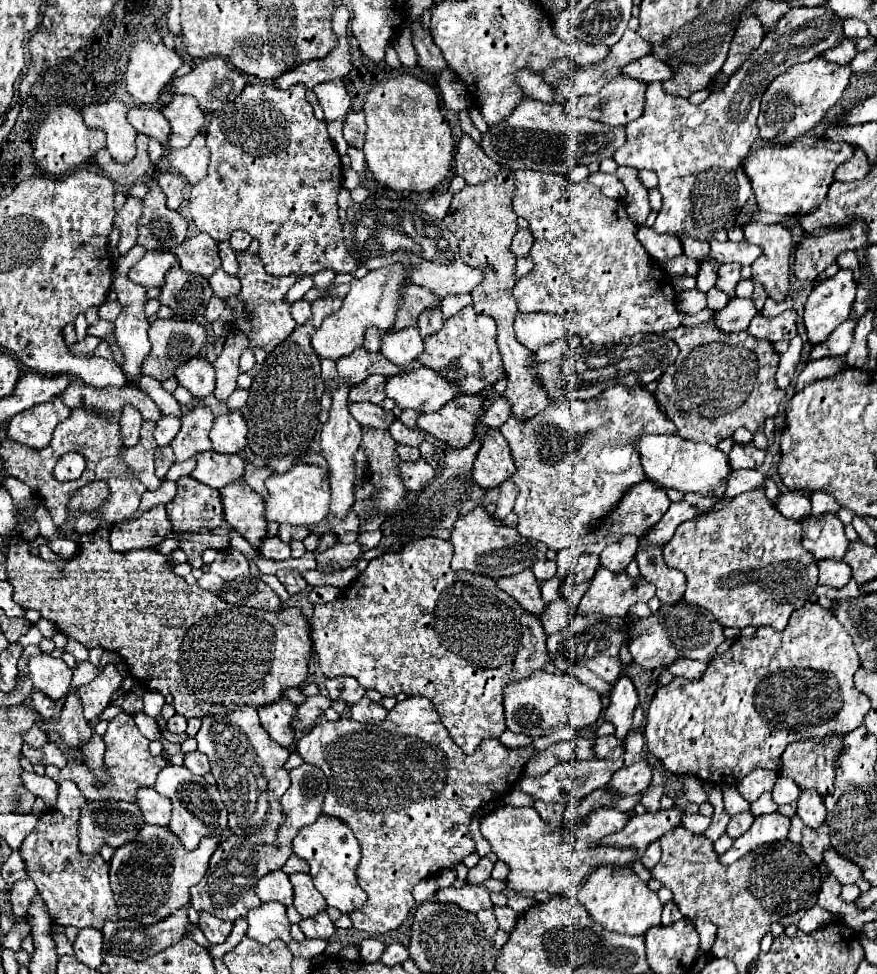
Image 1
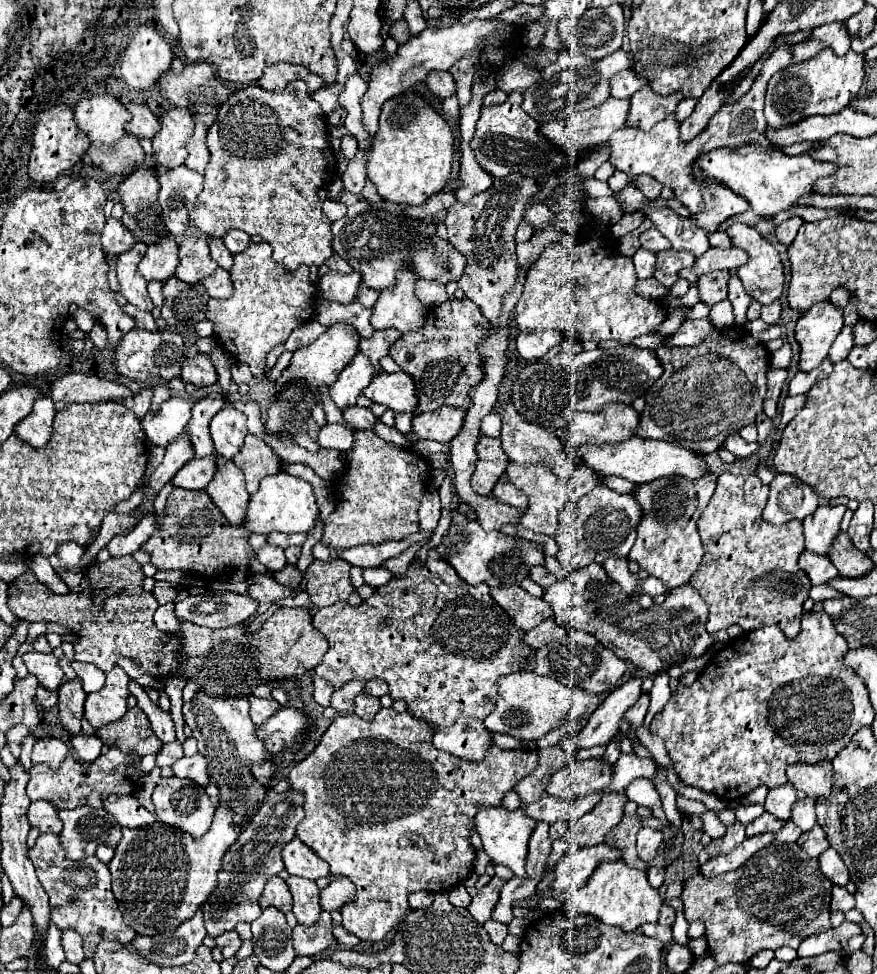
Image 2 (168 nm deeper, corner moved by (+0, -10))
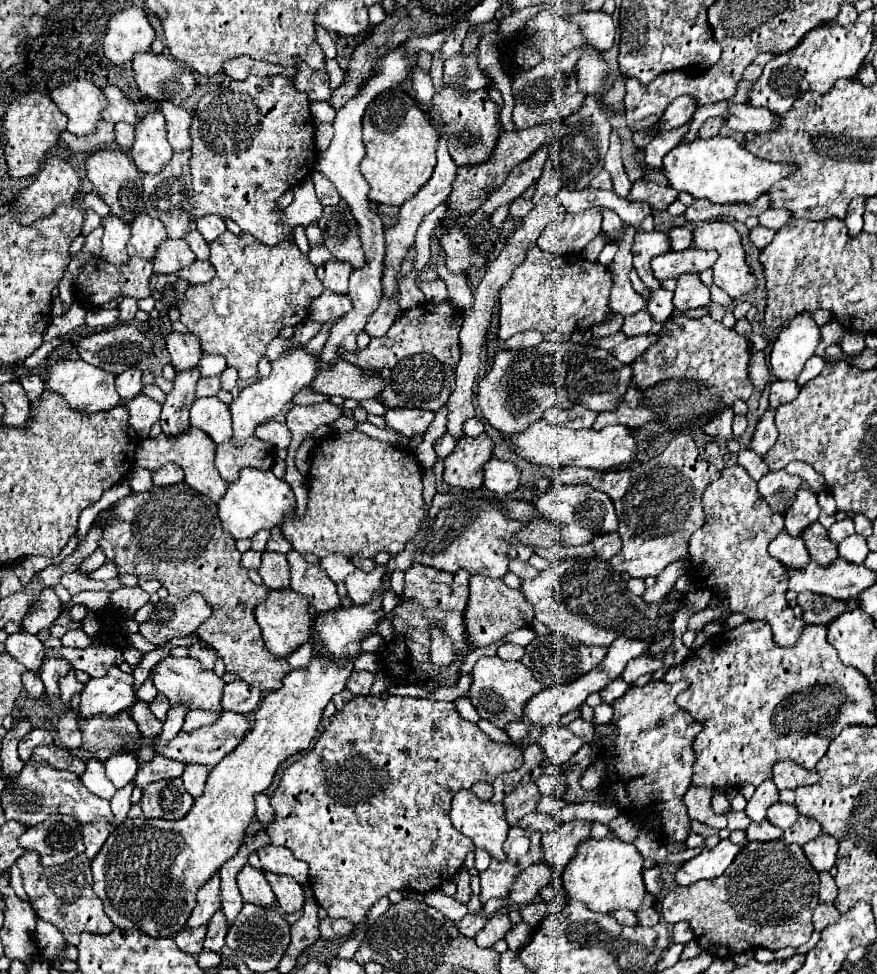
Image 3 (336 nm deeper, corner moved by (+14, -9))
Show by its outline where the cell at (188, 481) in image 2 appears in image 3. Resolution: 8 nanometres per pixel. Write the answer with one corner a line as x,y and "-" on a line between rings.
170,462
160,466
158,470
152,472
152,484
154,486
168,486
168,484
178,484
184,480
184,472
178,464

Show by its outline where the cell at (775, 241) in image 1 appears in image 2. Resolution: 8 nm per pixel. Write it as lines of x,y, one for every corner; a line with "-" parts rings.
734,223
728,227
728,235
734,241
734,247
744,249
750,255
748,265
738,269
738,277
746,289
748,295
752,295
758,303
768,305
768,301
780,299
782,289
784,289
784,265
782,259
778,255
778,251
774,249
774,245
770,245
754,227
748,227
744,223

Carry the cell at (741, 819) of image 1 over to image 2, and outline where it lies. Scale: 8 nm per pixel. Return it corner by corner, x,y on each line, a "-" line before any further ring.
764,811
758,819
754,819
752,823
746,825
746,837
754,837
754,835
760,835
760,833
766,833
766,831
776,833
780,827
782,827
782,821

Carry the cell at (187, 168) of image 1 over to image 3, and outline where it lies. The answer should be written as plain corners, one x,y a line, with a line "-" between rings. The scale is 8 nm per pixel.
158,102
158,110
164,114
166,118
166,130
168,130
168,142
172,144
172,148
176,152
182,152
186,148
192,146
188,128
192,122
192,114
188,110
184,110
182,106
176,106
172,102

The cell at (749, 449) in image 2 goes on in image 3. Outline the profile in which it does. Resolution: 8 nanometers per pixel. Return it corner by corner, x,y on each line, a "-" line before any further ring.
722,410
722,414
716,414
708,424
706,424
706,434
712,440
726,440
732,434
732,416
734,410

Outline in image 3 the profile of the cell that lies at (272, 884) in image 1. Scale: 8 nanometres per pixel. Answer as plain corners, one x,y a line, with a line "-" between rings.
246,864
238,876
238,888
240,888
240,894
242,894
242,900
244,902
252,902
256,906
264,906
264,908
270,908
276,904
276,898
274,898
274,892
270,888
270,884
266,882
262,870

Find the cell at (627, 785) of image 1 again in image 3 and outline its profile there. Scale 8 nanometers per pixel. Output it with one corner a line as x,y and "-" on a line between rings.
582,820
560,824
558,830
542,834
540,848
544,852
544,860
554,870
554,878
562,878
566,864
578,850
576,846
586,838
590,838
590,822

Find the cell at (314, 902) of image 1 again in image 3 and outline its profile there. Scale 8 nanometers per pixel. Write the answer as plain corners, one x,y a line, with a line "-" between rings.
264,872
264,876
268,878
268,884
272,886
272,892
276,894
276,902
280,904
280,908
286,914
302,910
304,892
302,892
302,886
298,882
294,882
294,878
278,876
274,872

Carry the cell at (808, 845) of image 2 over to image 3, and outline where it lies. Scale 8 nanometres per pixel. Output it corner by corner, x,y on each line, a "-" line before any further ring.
800,814
798,820
794,822
794,826
790,826
788,830
784,830
784,842
788,842
788,844
794,842
798,846
804,846
806,842
814,840
818,834
820,834
818,822
814,822
812,818

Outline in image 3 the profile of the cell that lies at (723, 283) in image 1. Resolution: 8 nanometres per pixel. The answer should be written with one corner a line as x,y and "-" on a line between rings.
682,274
674,290
674,306
680,312
706,306
710,302
710,290
698,278
698,274

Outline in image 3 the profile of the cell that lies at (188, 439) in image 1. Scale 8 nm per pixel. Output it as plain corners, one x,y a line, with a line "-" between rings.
210,376
210,378
200,378
198,386
196,386
196,396
204,398
204,396
214,396
220,390
220,376

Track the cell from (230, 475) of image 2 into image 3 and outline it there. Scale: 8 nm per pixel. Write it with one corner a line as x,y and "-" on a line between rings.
192,426
190,430
186,430
186,434
178,434
178,438
166,438
166,434
158,434
156,438
142,440
136,450
136,464
146,470
156,470
158,466
162,466
166,462
176,462
184,470
186,482
194,490
198,490
198,492
210,496
214,502
218,502
226,492
226,480
218,474
218,470
214,466
214,450
216,450
216,444
210,442
210,436
202,434
202,430

